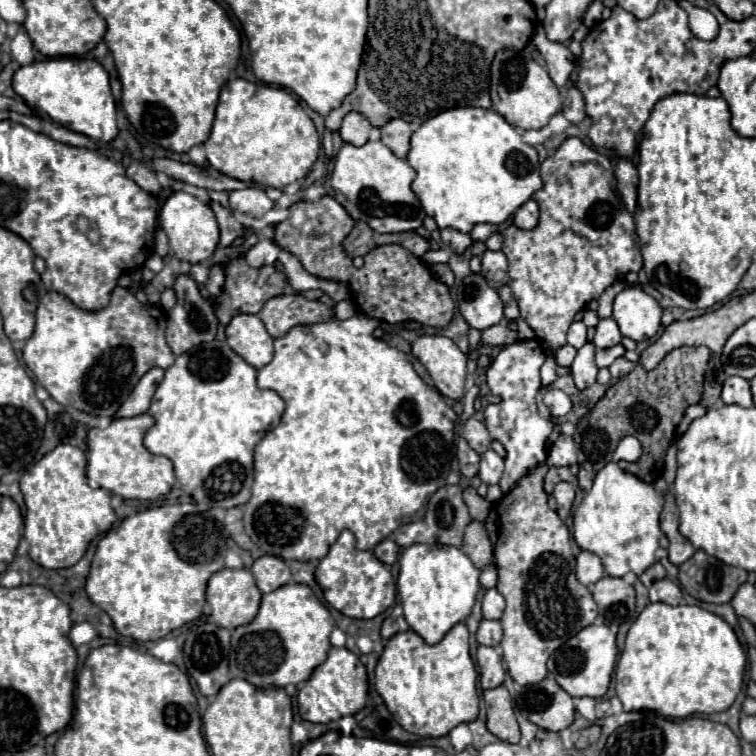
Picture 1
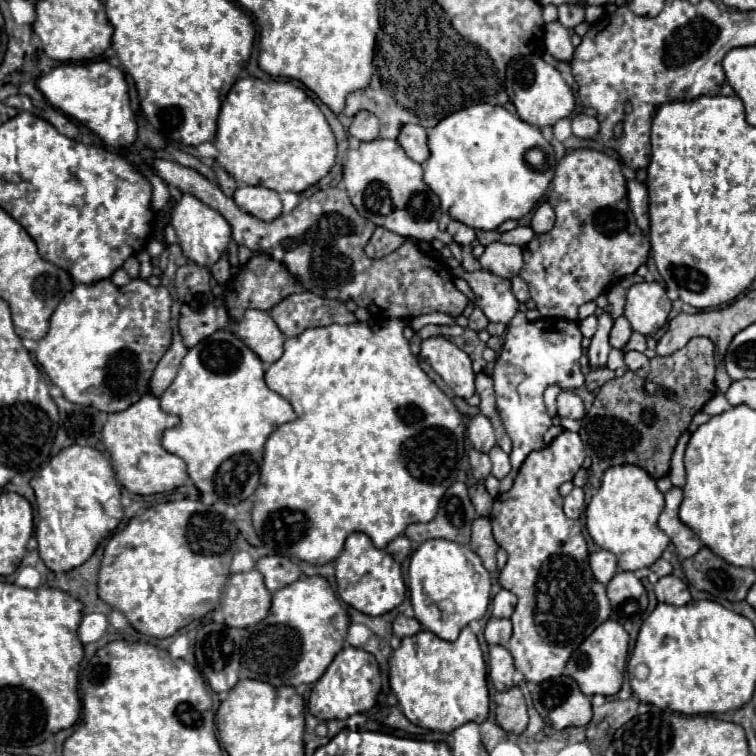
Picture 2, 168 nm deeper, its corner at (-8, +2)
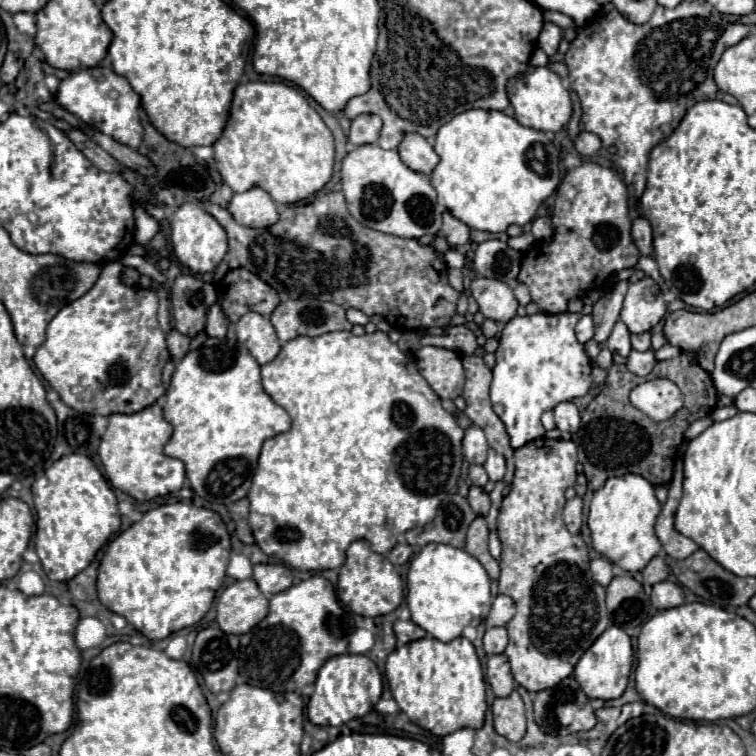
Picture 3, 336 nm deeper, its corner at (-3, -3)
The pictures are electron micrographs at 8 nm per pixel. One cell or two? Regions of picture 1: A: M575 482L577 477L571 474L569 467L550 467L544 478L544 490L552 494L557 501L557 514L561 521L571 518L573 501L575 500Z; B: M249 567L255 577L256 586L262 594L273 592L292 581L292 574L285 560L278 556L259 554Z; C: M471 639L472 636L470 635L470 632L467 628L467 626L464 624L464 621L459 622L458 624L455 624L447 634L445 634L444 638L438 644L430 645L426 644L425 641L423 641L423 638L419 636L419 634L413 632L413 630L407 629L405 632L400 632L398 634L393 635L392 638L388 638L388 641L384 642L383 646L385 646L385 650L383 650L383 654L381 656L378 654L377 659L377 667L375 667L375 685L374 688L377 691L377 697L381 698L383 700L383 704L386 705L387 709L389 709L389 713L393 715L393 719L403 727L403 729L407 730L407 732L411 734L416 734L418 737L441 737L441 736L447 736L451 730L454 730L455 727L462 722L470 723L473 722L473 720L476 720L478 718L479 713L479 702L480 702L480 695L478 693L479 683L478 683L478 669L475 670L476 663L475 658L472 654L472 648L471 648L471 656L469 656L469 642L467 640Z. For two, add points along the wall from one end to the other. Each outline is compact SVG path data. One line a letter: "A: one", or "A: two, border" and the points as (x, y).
A: two, border (574, 484), (565, 480), (559, 481), (552, 489), (552, 493)
B: one
C: one

